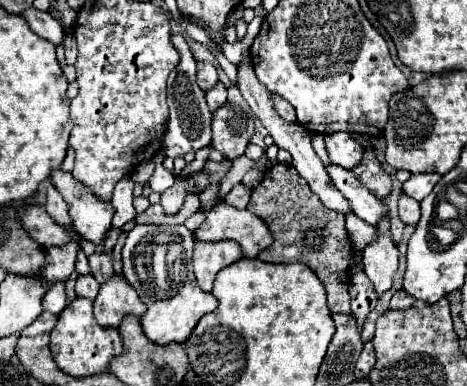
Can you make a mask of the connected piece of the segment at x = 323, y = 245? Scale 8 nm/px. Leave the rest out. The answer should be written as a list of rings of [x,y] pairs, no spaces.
[[[275,163],[271,169],[267,169],[263,181],[253,187],[247,209],[261,217],[275,237],[273,245],[265,249],[259,259],[267,263],[305,263],[321,279],[327,291],[329,311],[351,315],[349,263],[353,247],[345,233],[345,217],[325,209],[325,205],[321,205],[297,169],[293,169],[293,165],[281,163]]]

